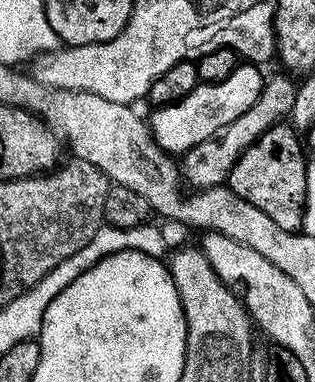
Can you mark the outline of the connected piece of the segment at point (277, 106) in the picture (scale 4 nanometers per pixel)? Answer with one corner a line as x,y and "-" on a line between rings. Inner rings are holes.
279,73
265,81
261,95
258,100
254,101
249,111
243,112
242,116
238,116
232,123
226,124
224,130
215,137
198,144
183,155
182,178
187,185
188,182
192,185
189,187
202,191
209,190
212,186
225,185
228,181
229,172
232,171
234,164
242,156
242,152
246,148
250,148
250,144
254,144
254,140
258,140
258,136
262,136
262,132
283,123
291,115
298,86
295,81
291,82
293,79
287,73

